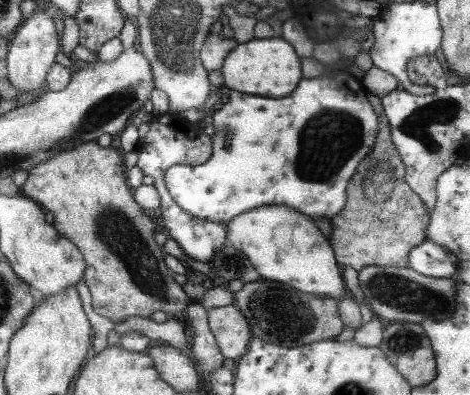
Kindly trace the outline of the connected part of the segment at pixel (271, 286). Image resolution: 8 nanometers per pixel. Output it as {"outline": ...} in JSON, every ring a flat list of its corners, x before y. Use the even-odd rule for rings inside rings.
{"outline":[[265,278,255,283,245,283,240,291,234,293,233,305,247,317,254,338,283,348,331,340,343,331,344,321,341,321,337,300,303,293,291,285]]}

